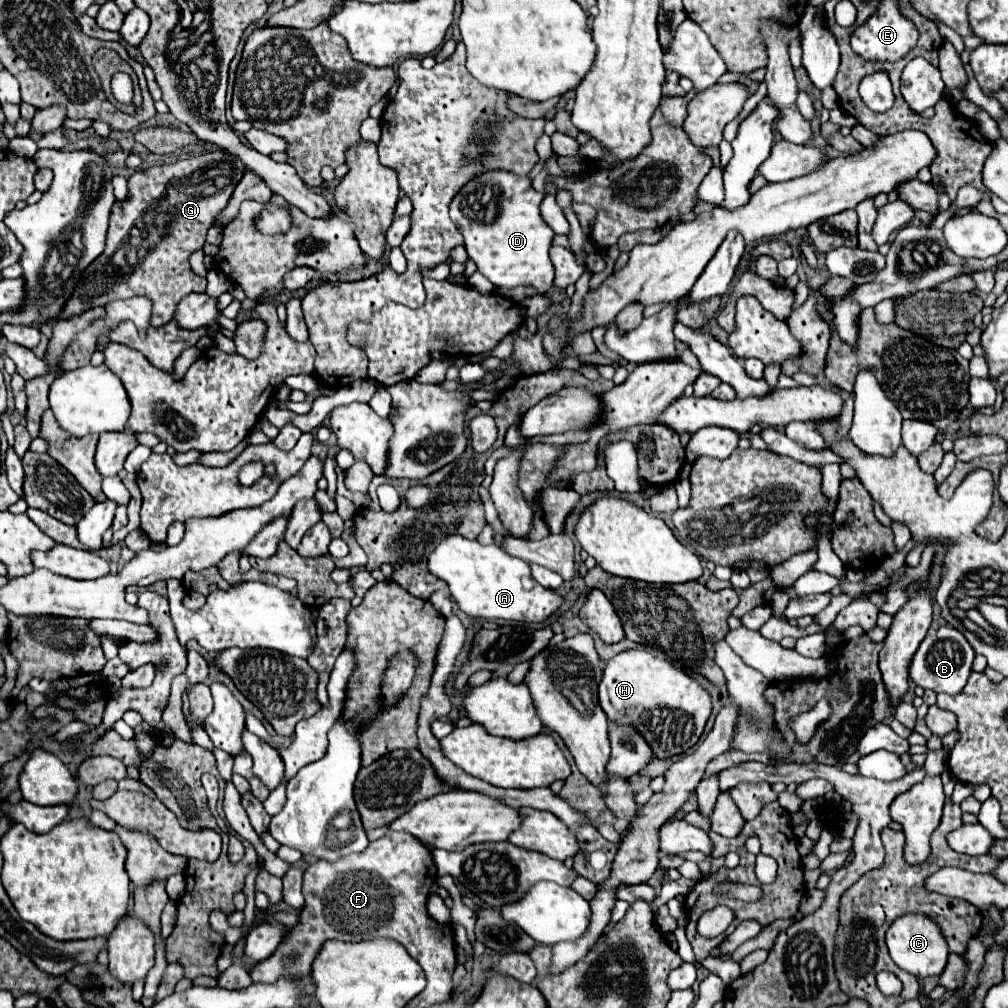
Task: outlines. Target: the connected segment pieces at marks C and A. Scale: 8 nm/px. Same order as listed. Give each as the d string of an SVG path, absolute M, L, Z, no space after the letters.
M903 914L901 918L897 918L887 930L887 948L893 962L917 978L941 976L947 966L949 948L945 936L941 934L941 928L937 928L937 924L923 914Z
M461 536L445 538L429 556L429 570L449 584L457 606L471 618L545 622L561 604L563 596L533 580L529 564L505 554L499 546L483 546Z

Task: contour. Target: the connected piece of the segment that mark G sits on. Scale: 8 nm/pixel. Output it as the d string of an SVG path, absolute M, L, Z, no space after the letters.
M209 150L199 156L181 158L173 164L157 164L137 170L127 178L127 198L115 202L111 210L111 224L107 234L105 252L87 268L85 276L79 280L73 296L69 298L61 318L81 314L89 308L105 306L117 298L147 296L153 302L151 326L165 326L177 308L177 302L193 292L205 292L207 280L197 276L189 266L189 256L203 248L207 230L215 226L217 216L225 210L239 178L245 174L245 164L235 154L225 154L225 150Z

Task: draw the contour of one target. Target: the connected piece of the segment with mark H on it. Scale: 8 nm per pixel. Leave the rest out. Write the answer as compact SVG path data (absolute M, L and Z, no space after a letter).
M627 650L605 664L599 702L609 720L629 722L645 736L657 758L671 758L697 744L711 716L711 696L675 664L647 650Z

